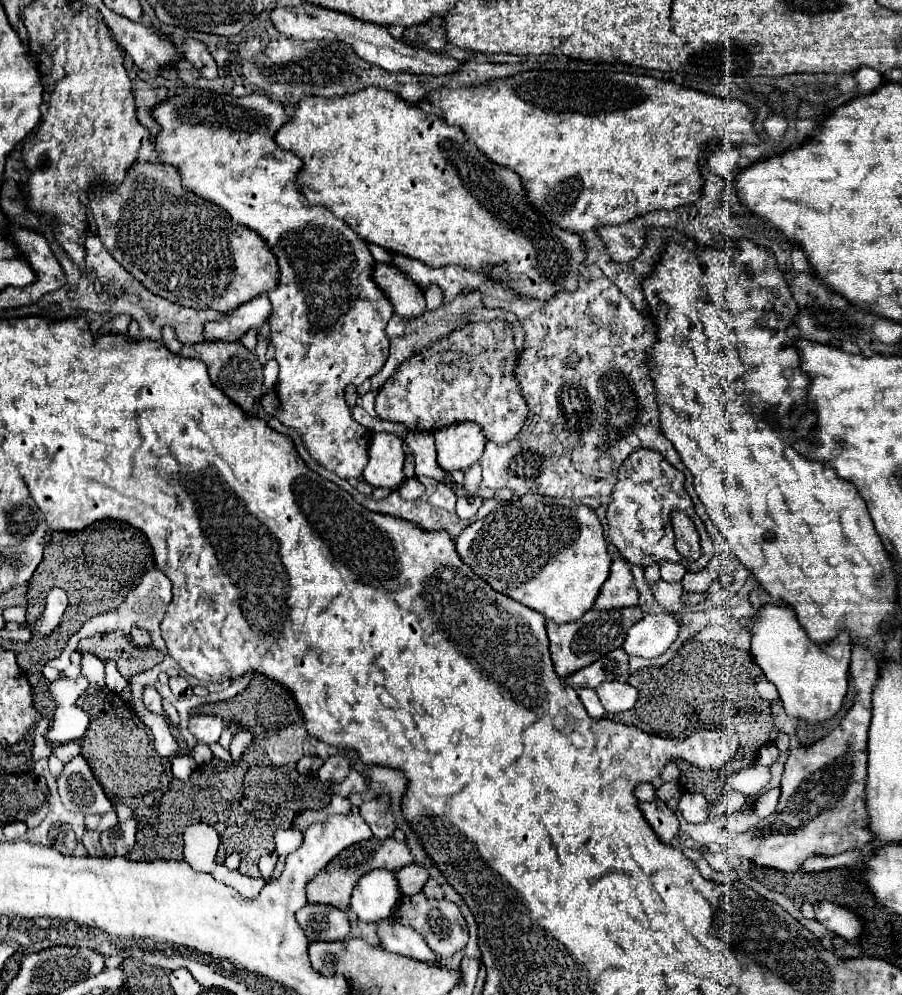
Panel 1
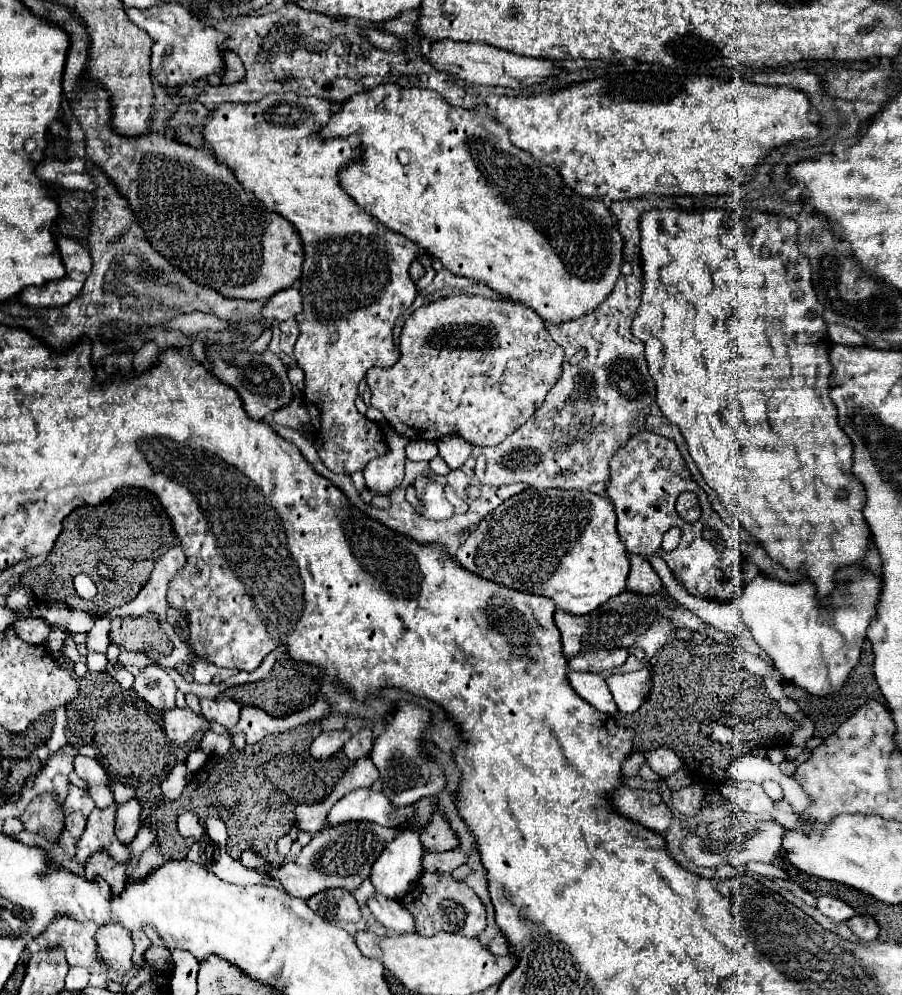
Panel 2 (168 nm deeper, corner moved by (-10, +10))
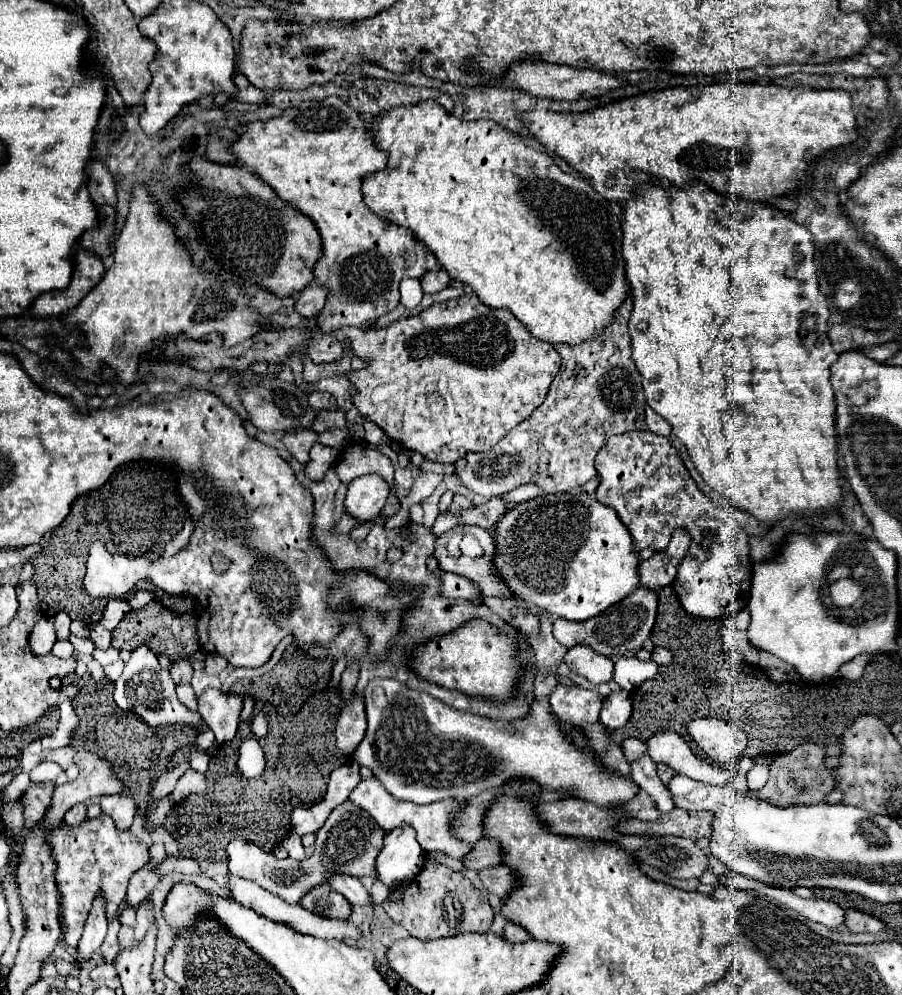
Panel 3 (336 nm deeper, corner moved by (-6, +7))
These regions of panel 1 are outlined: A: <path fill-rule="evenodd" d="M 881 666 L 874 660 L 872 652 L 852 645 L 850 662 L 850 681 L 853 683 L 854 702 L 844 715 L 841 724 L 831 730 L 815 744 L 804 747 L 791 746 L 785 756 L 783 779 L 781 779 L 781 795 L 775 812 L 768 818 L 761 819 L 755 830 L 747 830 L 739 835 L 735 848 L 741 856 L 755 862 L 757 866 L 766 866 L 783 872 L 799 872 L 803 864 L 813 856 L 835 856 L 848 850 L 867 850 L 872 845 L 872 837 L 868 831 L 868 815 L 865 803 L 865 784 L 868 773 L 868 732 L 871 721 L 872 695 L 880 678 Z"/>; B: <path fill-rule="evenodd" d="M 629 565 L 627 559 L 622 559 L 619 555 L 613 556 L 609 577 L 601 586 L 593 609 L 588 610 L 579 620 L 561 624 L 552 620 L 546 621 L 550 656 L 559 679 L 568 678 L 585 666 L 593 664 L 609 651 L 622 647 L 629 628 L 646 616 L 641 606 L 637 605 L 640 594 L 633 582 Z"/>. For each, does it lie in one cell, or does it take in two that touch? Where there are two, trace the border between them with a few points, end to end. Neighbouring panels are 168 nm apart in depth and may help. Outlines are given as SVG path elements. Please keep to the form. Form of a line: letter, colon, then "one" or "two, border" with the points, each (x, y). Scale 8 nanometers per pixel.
A: one
B: two, border (636, 605), (608, 610), (593, 609)

